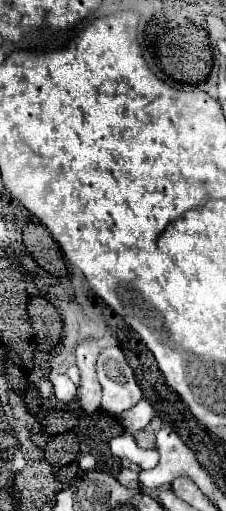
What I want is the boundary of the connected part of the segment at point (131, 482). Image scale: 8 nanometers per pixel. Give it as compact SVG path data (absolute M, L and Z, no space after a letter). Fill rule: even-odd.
M123 469L118 475L117 480L122 482L126 488L132 488L132 490L138 490L140 484L138 484L138 473L130 470Z

